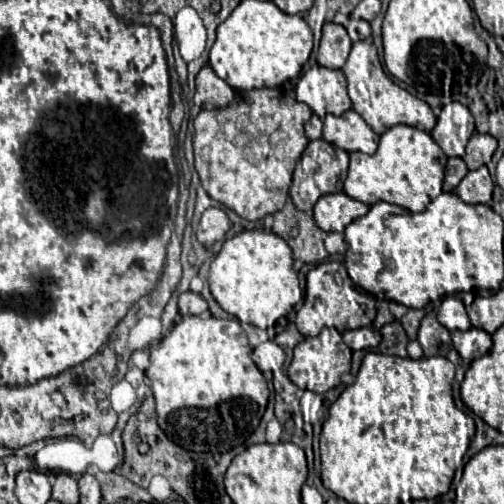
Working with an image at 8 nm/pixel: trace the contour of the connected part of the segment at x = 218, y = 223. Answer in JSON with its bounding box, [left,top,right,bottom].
[196,207,232,247]

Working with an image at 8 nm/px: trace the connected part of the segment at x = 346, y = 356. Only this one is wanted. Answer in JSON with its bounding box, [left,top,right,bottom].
[288,329,352,393]

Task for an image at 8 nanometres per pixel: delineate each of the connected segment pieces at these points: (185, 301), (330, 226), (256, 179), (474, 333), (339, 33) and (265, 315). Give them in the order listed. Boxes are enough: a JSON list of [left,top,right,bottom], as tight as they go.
[[178,291,208,317],[314,193,368,231],[194,85,310,221],[452,329,492,361],[318,23,352,69],[210,229,302,329]]

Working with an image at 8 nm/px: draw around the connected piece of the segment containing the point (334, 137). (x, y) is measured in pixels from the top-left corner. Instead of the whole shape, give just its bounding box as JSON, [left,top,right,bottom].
[324,111,378,155]

